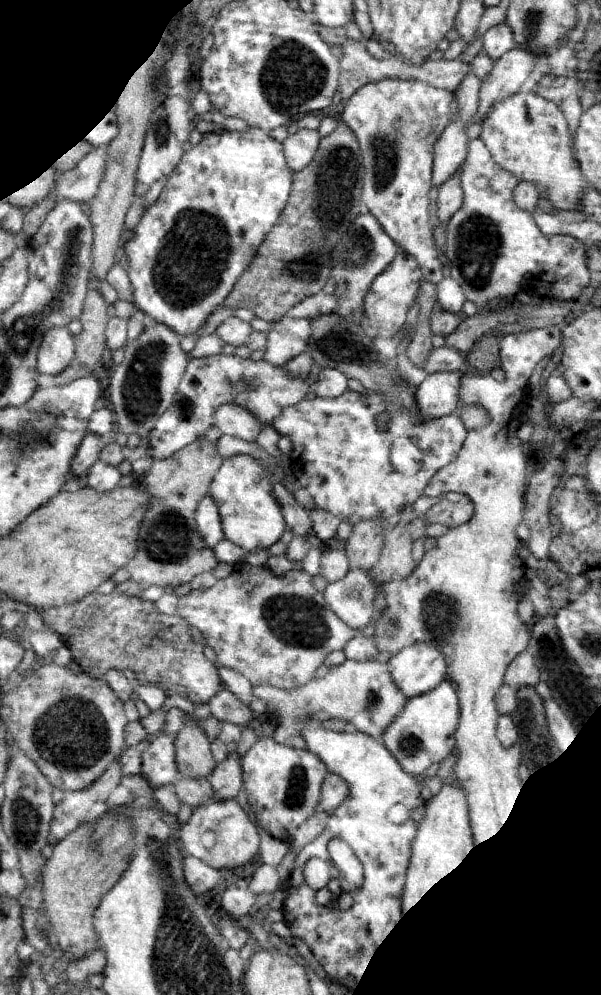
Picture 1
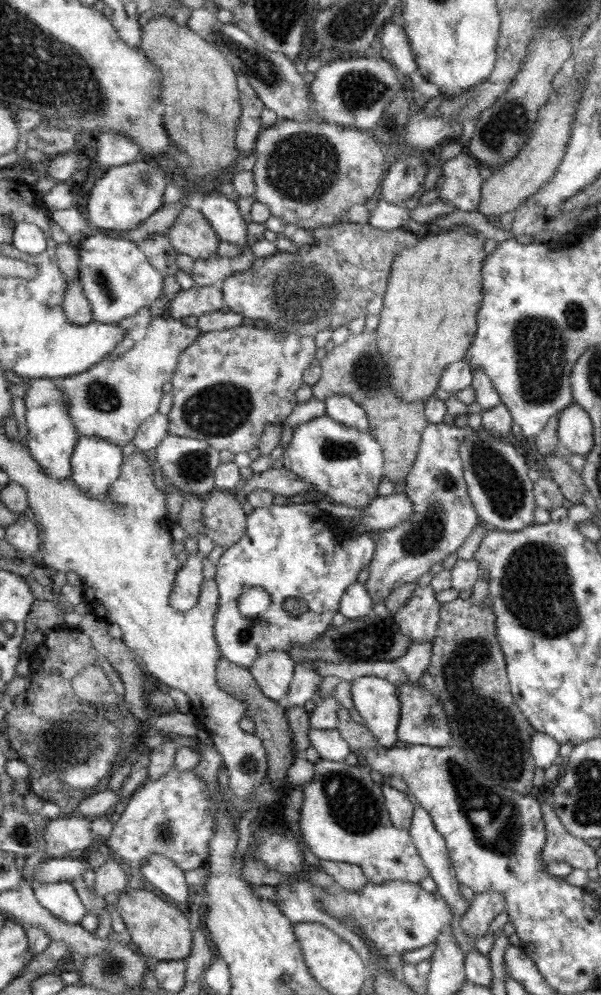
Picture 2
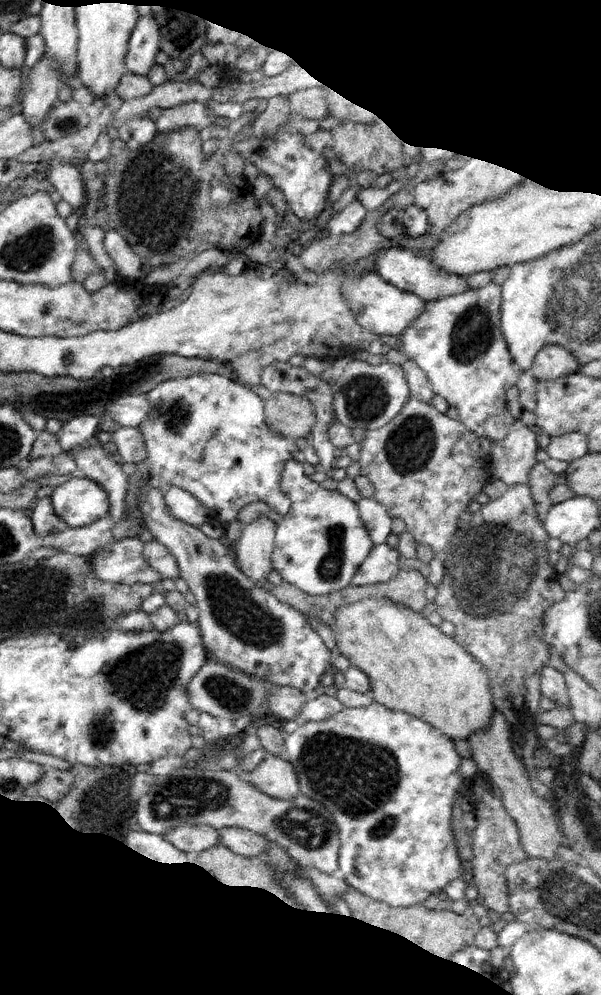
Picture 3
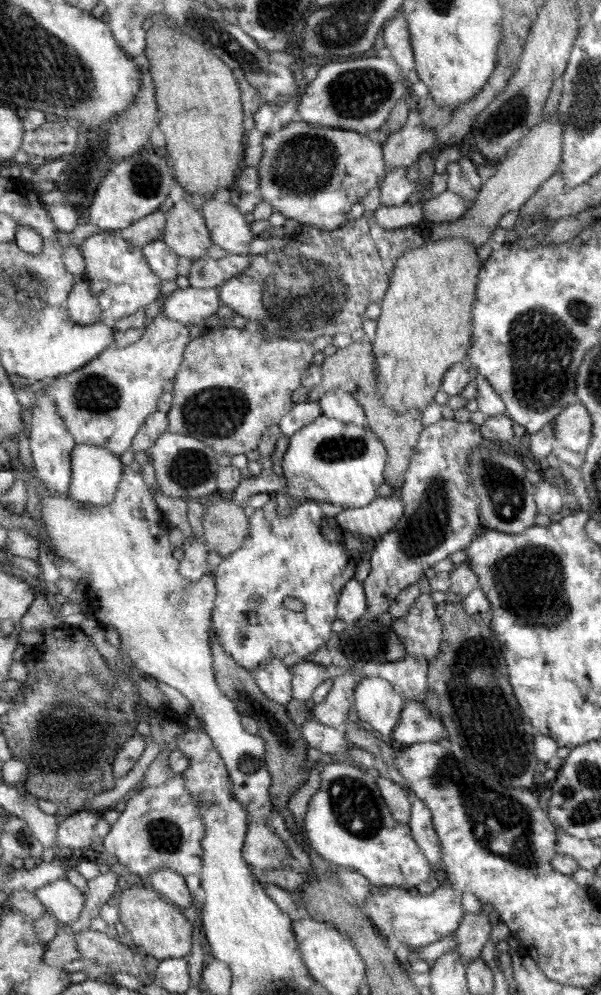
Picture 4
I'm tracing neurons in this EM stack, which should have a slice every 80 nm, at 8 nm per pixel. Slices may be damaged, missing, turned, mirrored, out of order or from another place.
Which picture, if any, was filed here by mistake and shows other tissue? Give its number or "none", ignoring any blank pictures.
none

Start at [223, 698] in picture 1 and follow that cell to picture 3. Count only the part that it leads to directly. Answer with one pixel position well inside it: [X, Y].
[512, 460]

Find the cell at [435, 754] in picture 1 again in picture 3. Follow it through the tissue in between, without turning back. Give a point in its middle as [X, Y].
[412, 274]

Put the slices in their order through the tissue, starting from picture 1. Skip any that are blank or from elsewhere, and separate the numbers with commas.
1, 2, 4, 3

